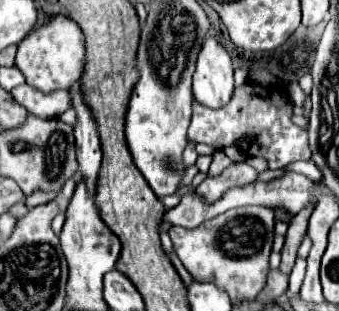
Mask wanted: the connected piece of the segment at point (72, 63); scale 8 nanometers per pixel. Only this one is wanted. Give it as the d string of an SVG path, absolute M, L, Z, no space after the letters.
M66 16L50 18L44 26L34 28L20 44L16 54L16 66L26 76L26 84L48 94L54 90L68 90L74 86L84 72L86 48L82 30Z

